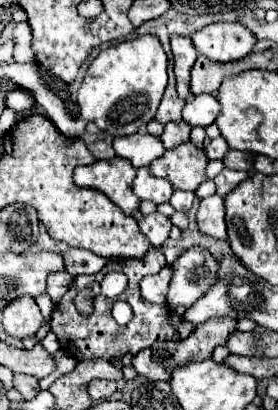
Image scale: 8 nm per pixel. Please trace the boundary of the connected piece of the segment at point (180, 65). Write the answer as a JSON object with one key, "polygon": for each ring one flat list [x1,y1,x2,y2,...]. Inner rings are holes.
{"polygon":[[172,36,170,48,174,54,174,74,176,74,176,88,182,100,190,98,190,70,198,58,198,50,194,48,192,40,186,36]]}

